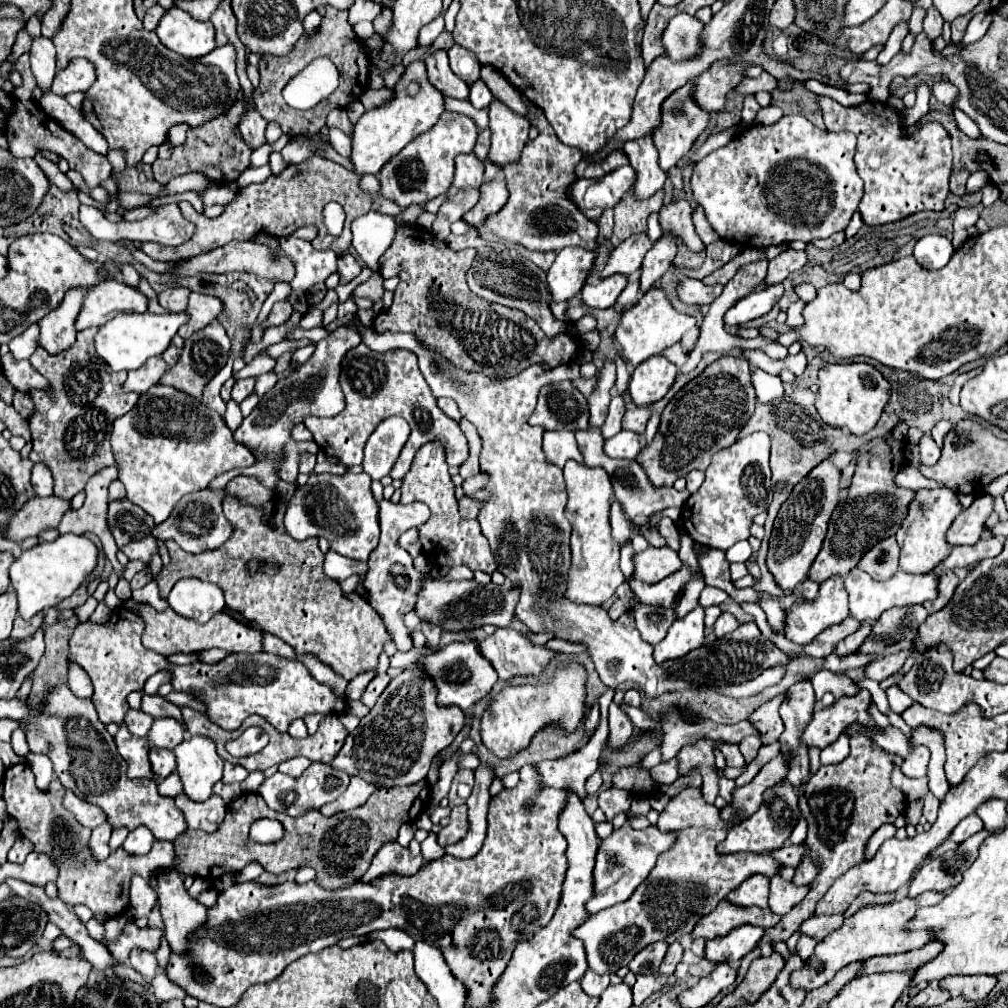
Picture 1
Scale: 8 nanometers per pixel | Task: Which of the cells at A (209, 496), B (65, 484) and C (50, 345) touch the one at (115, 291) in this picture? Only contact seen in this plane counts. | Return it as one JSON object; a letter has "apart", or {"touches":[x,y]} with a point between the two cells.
{"A":"apart","B":{"touches":[86,328]},"C":{"touches":[79,310]}}

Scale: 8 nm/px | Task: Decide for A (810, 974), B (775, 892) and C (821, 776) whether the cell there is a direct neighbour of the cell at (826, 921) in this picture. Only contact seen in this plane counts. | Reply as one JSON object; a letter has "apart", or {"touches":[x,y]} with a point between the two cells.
{"A":{"touches":[833,930]},"B":"apart","C":{"touches":[805,921]}}

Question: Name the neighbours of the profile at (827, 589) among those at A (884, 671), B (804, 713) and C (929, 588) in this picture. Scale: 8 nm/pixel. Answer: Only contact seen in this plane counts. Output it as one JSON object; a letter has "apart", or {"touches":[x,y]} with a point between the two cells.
{"A":"apart","B":"apart","C":{"touches":[847,595]}}

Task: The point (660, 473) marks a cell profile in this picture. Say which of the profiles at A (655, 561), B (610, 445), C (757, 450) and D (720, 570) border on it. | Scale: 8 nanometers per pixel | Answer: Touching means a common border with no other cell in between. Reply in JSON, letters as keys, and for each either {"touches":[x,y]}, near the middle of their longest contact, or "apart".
{"A":"apart","B":{"touches":[639,452]},"C":{"touches":[718,451]},"D":"apart"}

